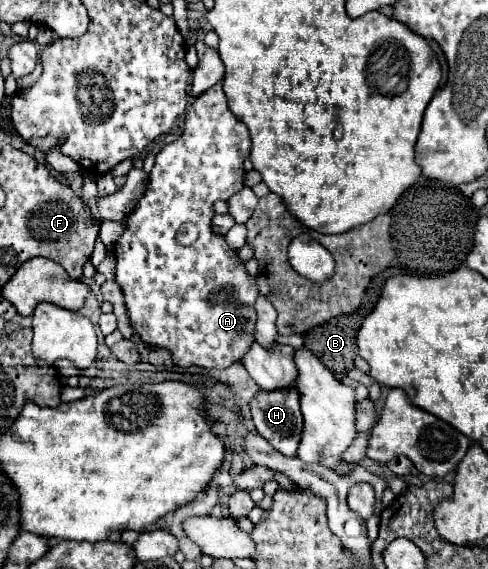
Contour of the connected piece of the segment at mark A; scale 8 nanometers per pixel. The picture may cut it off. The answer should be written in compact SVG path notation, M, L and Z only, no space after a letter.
M222 83L210 87L208 91L204 91L199 97L194 99L194 103L186 109L186 119L184 119L184 131L182 135L174 141L168 143L158 155L156 155L156 163L152 167L150 179L148 179L148 189L144 193L144 197L138 201L136 209L128 215L126 219L126 231L124 235L118 239L116 243L116 283L122 287L124 293L124 301L126 301L126 313L130 317L130 325L134 329L134 333L148 345L148 347L164 347L172 353L172 359L176 365L182 367L190 367L190 365L200 365L206 369L226 369L232 363L242 361L244 353L248 353L248 349L254 345L256 337L256 297L260 297L260 291L256 289L256 277L250 277L246 271L246 265L240 261L238 253L234 249L228 247L226 239L222 235L212 233L210 229L210 221L214 217L214 203L224 199L228 201L232 195L236 195L242 187L244 187L244 169L242 163L244 159L250 155L250 133L244 123L234 117L234 113L228 109L228 101L226 95L222 91Z

